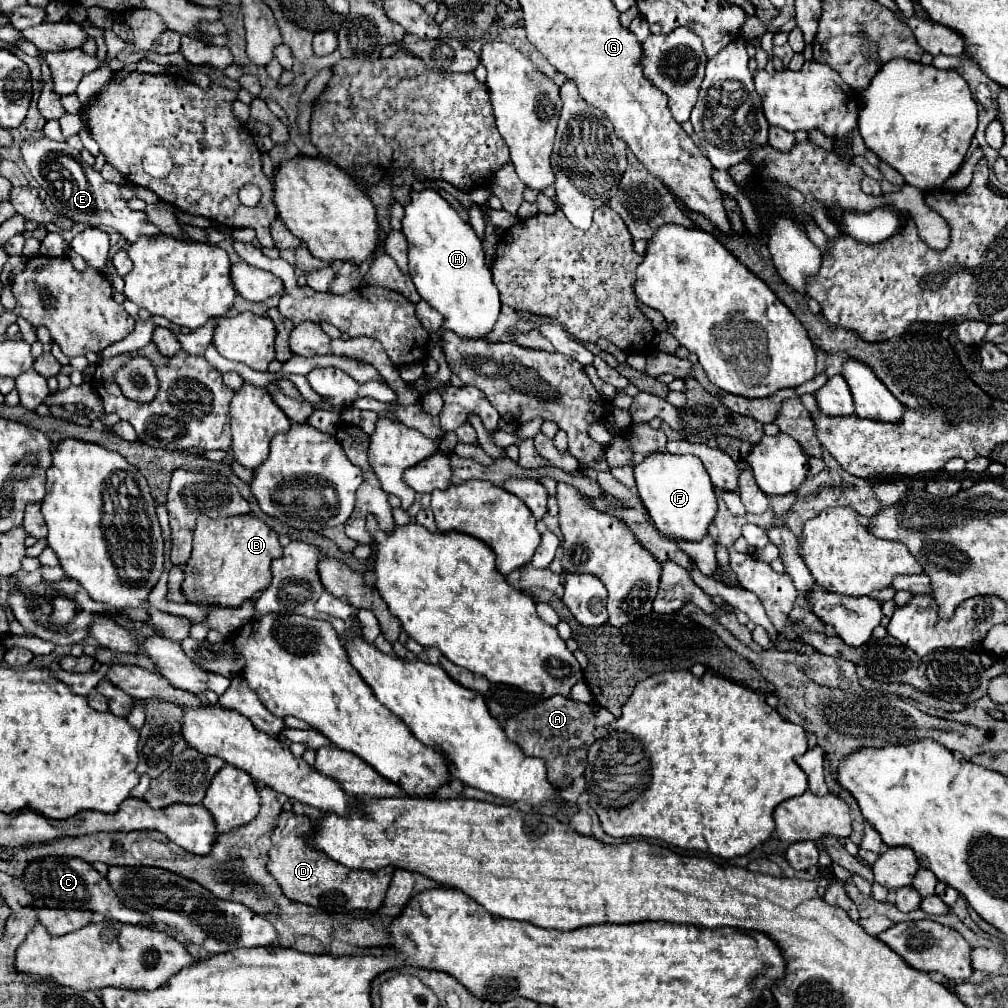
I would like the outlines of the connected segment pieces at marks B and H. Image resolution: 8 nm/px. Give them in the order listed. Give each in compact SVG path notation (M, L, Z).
M246 514L246 516L232 516L232 518L214 518L214 520L208 518L208 516L200 516L200 518L196 520L196 530L194 530L194 550L192 550L192 556L190 556L190 560L188 560L186 568L184 568L186 578L184 578L184 582L182 582L182 590L186 592L186 596L188 596L190 602L216 604L216 606L240 606L246 598L252 598L256 592L268 588L268 584L270 584L270 580L272 580L272 578L270 578L270 562L272 562L274 558L280 558L280 556L282 556L282 546L280 546L280 542L278 542L278 534L276 534L266 522L262 522L260 518L250 516L250 514Z
M424 190L424 192L412 192L412 202L404 208L404 220L402 220L402 232L408 240L408 260L410 260L410 276L412 282L422 296L434 310L438 310L444 316L444 322L440 326L440 332L456 332L462 338L484 338L492 332L498 314L500 314L500 294L498 288L492 282L492 272L486 266L484 250L480 244L480 238L472 230L472 226L456 214L456 210L436 192L436 190Z

